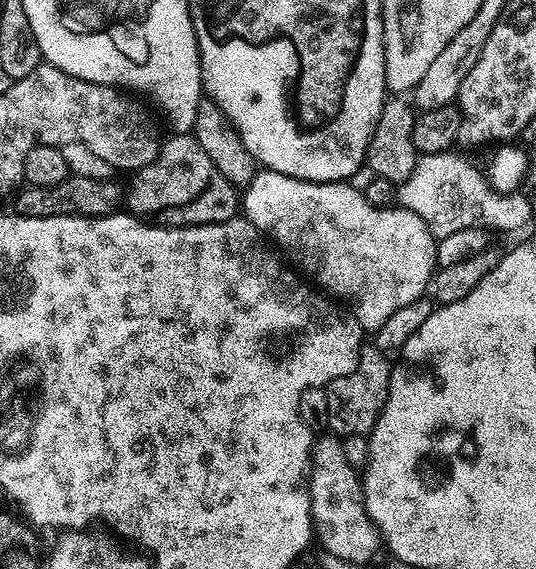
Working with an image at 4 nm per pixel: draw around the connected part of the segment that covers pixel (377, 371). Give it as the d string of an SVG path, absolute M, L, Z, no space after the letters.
M364 344L359 350L359 362L349 375L341 375L325 386L327 391L327 429L340 438L349 435L370 434L385 407L385 399L391 382L393 368L388 354L375 348L374 344Z

